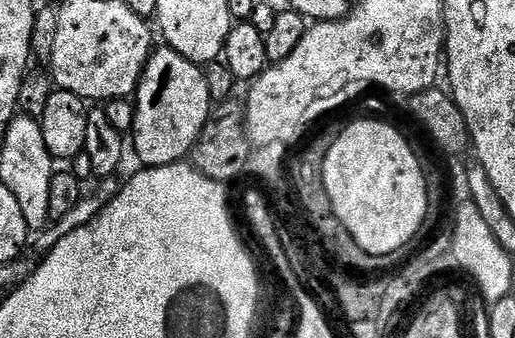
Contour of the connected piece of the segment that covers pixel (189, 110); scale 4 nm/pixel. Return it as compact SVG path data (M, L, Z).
M160 45L149 55L144 70L138 76L140 84L136 87L134 106L136 116L130 132L130 143L136 146L136 155L144 167L161 167L171 163L179 163L196 146L202 129L208 124L214 111L210 91L207 89L205 72L190 59L185 59L167 45Z

